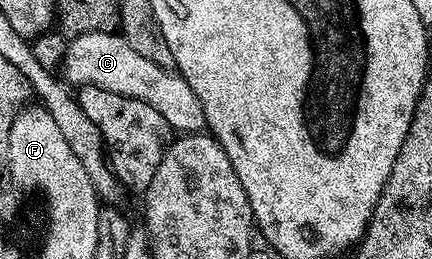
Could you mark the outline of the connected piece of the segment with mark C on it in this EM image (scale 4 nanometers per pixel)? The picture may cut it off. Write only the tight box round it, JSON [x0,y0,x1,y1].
[60,32,206,134]

